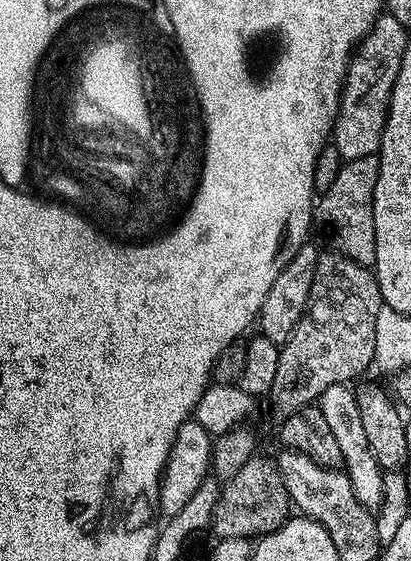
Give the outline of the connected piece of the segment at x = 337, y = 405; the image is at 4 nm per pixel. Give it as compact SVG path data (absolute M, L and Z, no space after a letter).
M346 384L329 386L317 401L317 407L343 453L342 465L356 498L369 511L378 511L383 500L382 478L385 472L367 443L363 421L359 417L356 393Z

